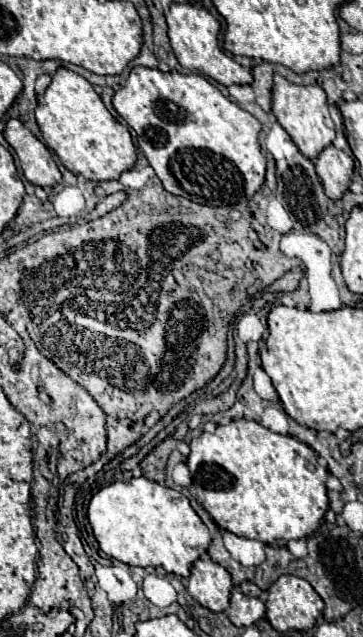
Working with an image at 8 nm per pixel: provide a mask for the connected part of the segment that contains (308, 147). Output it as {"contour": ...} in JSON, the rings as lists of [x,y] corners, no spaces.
{"contour":[[[274,75],[272,113],[308,159],[314,159],[336,137],[334,121],[330,117],[328,103],[326,103],[326,93],[320,85],[294,85],[286,77]]]}

